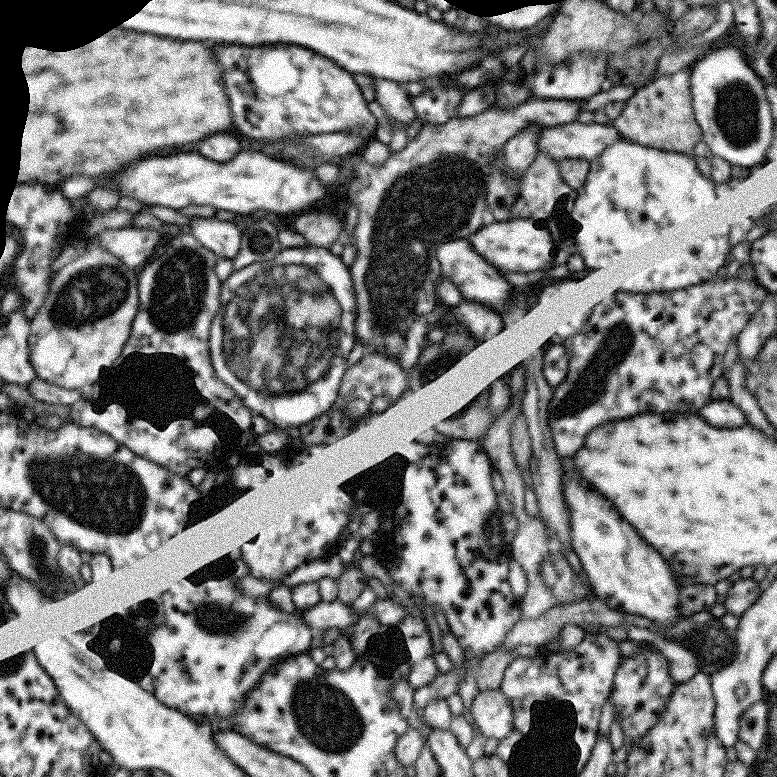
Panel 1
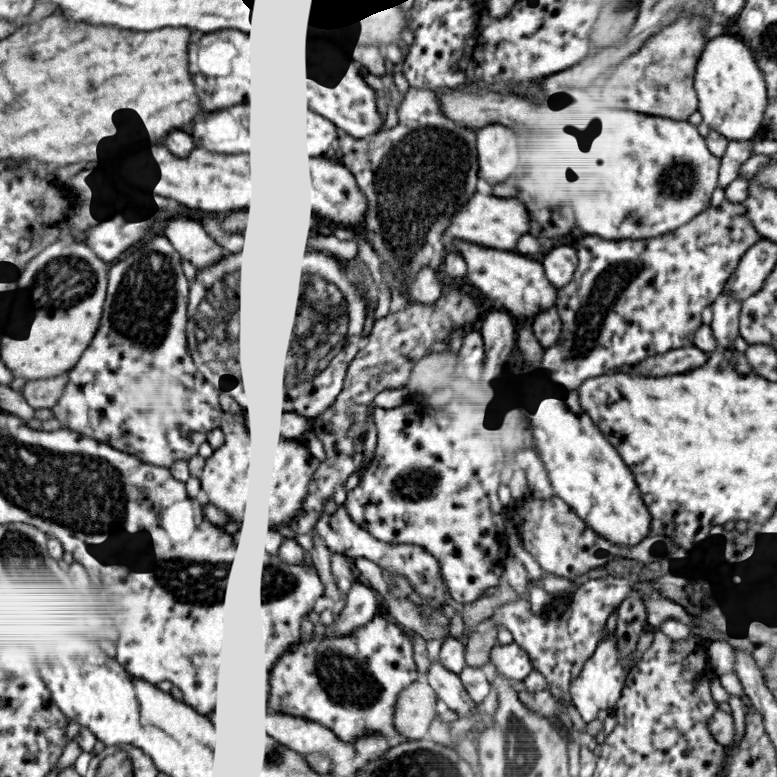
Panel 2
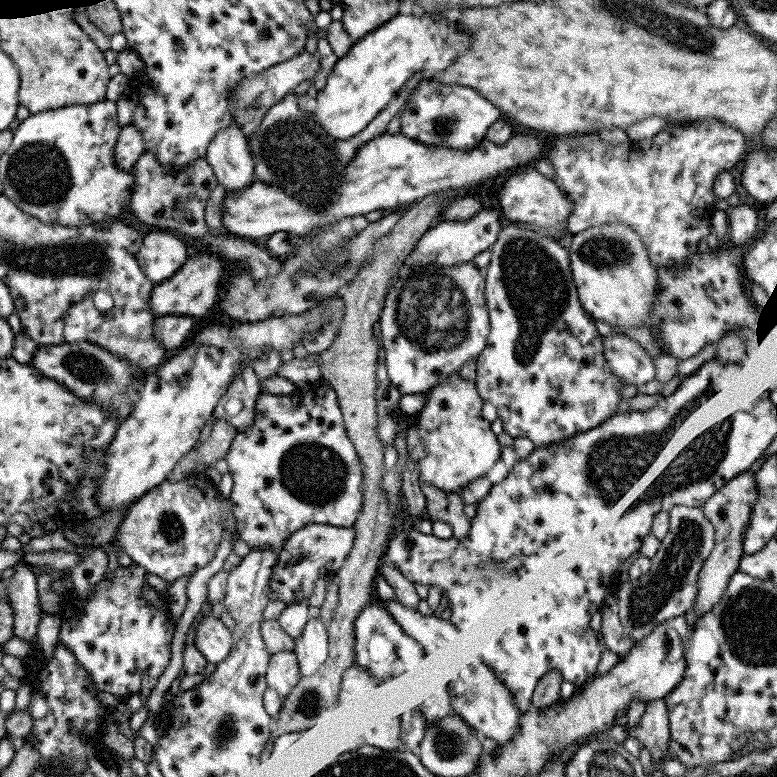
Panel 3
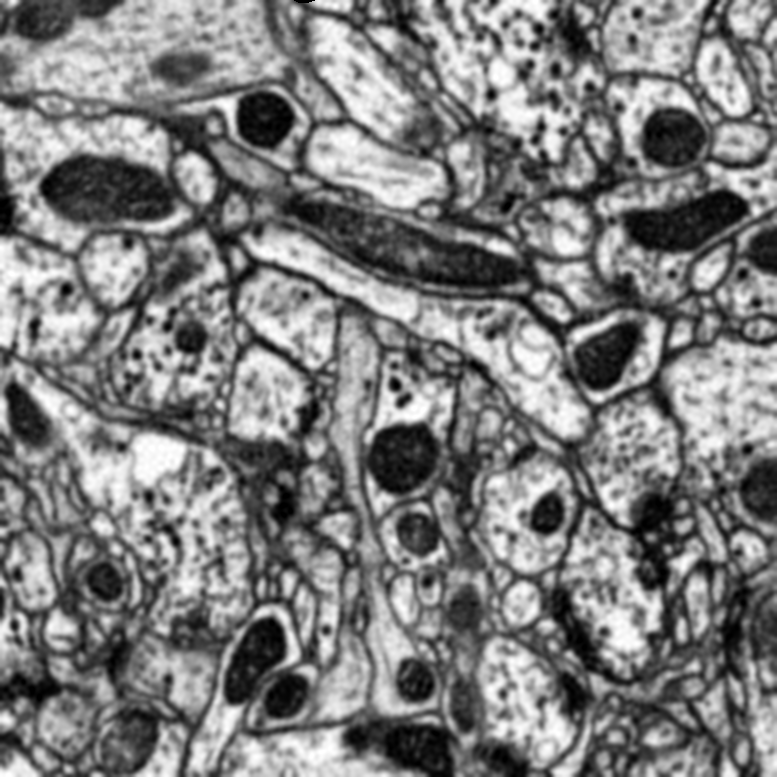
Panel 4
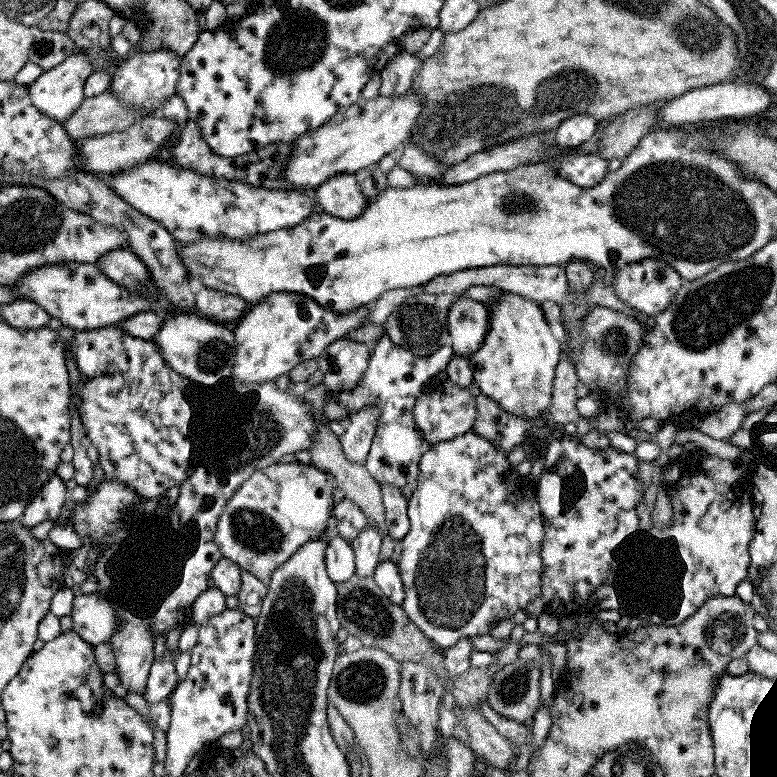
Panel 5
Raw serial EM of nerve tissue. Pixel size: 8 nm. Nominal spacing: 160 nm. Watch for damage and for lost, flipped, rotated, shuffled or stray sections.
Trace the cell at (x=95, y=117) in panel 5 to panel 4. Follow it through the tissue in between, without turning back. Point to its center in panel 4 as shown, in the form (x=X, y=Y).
(x=732, y=142)

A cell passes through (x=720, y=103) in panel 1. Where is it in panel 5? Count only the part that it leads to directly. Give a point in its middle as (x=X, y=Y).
(x=59, y=93)

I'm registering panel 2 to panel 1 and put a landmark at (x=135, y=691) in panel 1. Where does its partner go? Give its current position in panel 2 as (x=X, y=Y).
(x=106, y=663)

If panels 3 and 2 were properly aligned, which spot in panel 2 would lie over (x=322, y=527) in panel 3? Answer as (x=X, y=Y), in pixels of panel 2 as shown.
(x=406, y=545)

